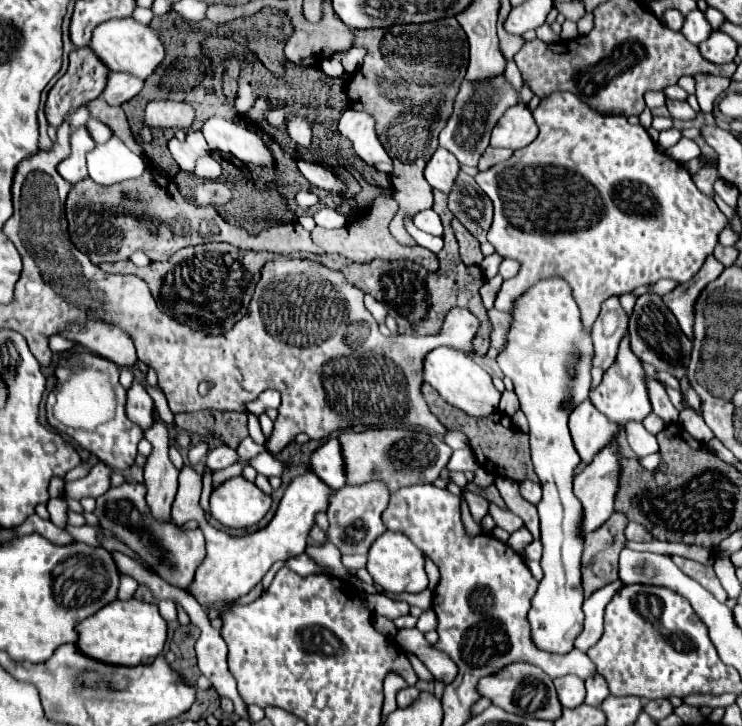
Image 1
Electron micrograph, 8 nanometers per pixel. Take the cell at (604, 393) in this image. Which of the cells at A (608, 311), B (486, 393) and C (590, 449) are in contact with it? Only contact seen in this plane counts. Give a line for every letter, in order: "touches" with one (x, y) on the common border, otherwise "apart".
A: touches (616, 352)
B: apart
C: touches (602, 412)

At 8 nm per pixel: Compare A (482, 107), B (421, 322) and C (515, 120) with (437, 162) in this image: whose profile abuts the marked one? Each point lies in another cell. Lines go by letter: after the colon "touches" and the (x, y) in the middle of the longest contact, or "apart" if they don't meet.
A: touches (450, 153)
B: touches (440, 190)
C: apart

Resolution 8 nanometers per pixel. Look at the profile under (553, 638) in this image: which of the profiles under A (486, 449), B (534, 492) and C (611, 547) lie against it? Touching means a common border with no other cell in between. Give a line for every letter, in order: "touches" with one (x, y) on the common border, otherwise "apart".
A: touches (532, 460)
B: touches (541, 493)
C: touches (580, 568)

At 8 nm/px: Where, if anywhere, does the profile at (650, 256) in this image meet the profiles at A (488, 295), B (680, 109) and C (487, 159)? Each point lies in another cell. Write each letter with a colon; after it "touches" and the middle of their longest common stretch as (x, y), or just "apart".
A: touches (498, 292)
B: apart
C: touches (497, 163)

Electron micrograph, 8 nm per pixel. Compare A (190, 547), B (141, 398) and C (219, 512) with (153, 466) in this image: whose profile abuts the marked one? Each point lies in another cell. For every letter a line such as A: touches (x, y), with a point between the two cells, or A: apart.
A: touches (149, 509)
B: touches (150, 426)
C: apart

